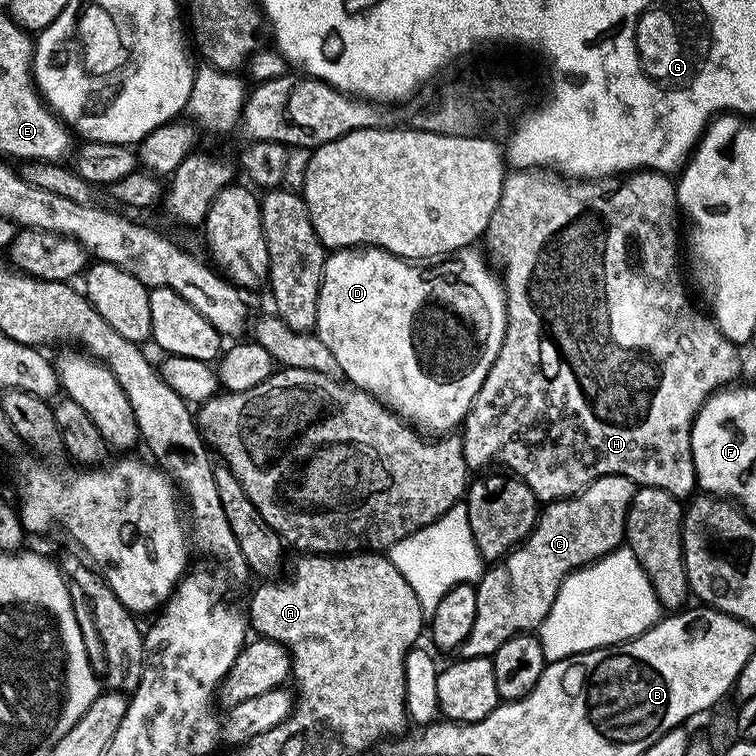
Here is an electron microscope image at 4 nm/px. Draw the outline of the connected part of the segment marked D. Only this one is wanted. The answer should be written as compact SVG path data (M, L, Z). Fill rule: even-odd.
M364 246L359 250L336 250L324 261L324 277L320 283L322 295L318 298L320 309L318 310L318 318L314 329L315 335L319 336L322 342L326 342L330 354L334 354L343 379L347 383L354 384L361 388L363 392L375 396L380 403L385 404L387 408L391 408L405 421L411 422L417 429L423 430L436 438L455 433L463 425L464 419L468 416L468 411L472 408L474 398L494 362L494 358L498 358L498 350L502 350L502 342L508 325L508 299L504 297L504 286L501 277L497 273L495 276L488 269L489 261L486 259L485 253L483 251L481 251L482 253L475 252L476 250L472 246L461 248L451 258L440 258L427 266L404 260L401 256L392 256L382 248L371 246ZM384 320L396 320L396 336L384 336Z

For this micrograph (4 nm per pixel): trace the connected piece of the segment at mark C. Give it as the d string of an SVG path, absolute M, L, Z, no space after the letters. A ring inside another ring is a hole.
M603 476L590 482L590 486L582 489L577 496L545 503L537 515L532 533L524 539L523 544L509 552L495 566L489 567L475 585L478 610L474 614L474 630L470 630L468 637L460 644L459 655L466 660L479 656L491 658L498 646L506 642L506 638L514 638L519 632L539 629L546 614L550 614L550 606L554 606L554 598L566 577L587 564L600 560L606 553L613 552L625 543L626 514L630 510L630 502L637 487L633 480L625 476Z

